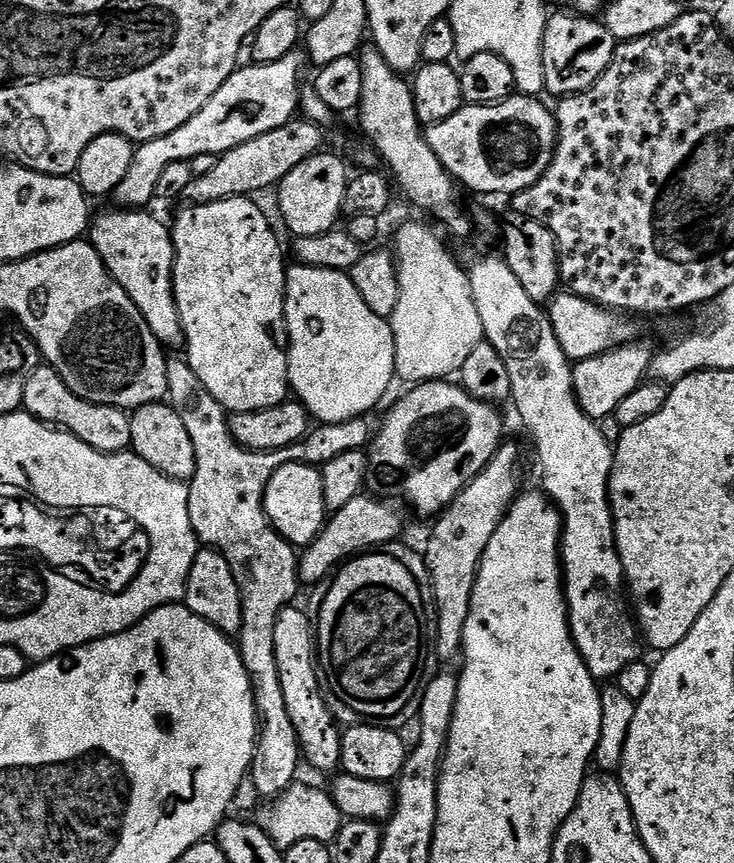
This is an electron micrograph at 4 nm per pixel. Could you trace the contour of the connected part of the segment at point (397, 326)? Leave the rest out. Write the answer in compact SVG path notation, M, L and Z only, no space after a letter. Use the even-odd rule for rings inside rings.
M404 224L396 232L396 248L394 247L394 255L396 257L396 273L398 274L398 306L394 306L394 314L390 318L390 323L392 326L392 333L394 334L394 354L396 355L396 374L397 377L402 381L405 380L405 385L415 386L424 383L425 380L442 380L445 378L452 378L459 373L460 367L466 362L466 358L470 358L471 351L474 350L474 346L485 343L484 331L482 330L482 318L478 318L478 306L474 306L474 294L470 290L470 282L468 281L468 273L462 267L460 269L459 264L452 258L451 254L448 253L448 248L427 228L424 224Z

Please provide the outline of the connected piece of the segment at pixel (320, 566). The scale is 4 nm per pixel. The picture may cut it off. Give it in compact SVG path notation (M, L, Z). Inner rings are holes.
M361 494L346 502L342 510L331 513L327 517L324 529L316 536L316 541L303 549L299 557L298 571L301 581L305 585L316 584L328 571L331 573L337 565L347 561L353 554L375 549L372 548L375 544L387 546L393 543L400 532L400 512L395 506L397 507L395 503L387 499L377 498L372 494Z

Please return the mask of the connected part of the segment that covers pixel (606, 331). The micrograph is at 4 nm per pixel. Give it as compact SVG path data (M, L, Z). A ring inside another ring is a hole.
M567 290L553 296L547 305L546 311L554 330L554 338L558 338L558 346L562 346L569 362L594 358L637 339L636 328L626 317L619 316L616 312L607 312L600 306L597 301L574 296Z

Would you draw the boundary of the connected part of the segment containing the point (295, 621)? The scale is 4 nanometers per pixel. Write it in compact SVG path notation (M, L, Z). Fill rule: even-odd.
M296 607L284 608L282 614L278 614L278 622L274 622L274 658L278 662L278 678L282 678L286 711L290 714L290 722L298 736L300 751L306 764L320 772L335 773L340 768L342 732L339 727L336 729L332 712L324 701L325 693L318 675L318 648L314 643L313 617L311 620L302 609Z

